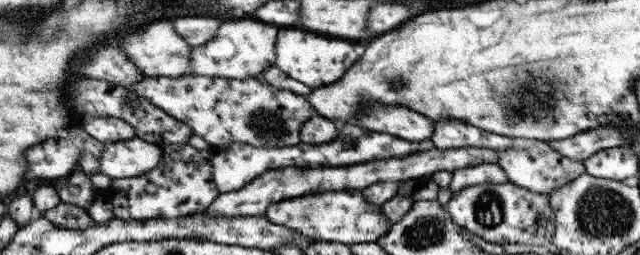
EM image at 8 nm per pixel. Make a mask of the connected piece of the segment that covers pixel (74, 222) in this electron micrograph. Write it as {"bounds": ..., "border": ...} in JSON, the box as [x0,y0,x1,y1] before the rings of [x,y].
{"bounds":[32,203,96,230],"border":[[[60,203],[58,207],[45,210],[40,212],[40,214],[37,209],[34,209],[32,220],[39,218],[45,218],[55,226],[67,230],[91,228],[96,225],[96,222],[89,217],[88,210],[73,204]]]}

